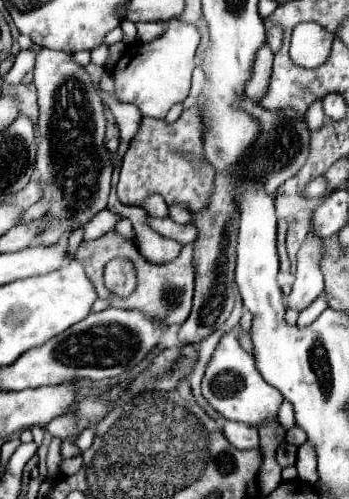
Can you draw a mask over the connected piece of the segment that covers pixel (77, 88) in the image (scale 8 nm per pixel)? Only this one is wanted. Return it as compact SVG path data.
M42 47L36 53L34 85L38 89L40 105L36 171L40 181L46 185L42 199L52 203L48 211L52 221L46 225L38 241L42 245L52 245L66 239L72 229L84 227L96 213L106 209L112 163L110 151L104 145L104 105L84 67L74 63L70 53Z

